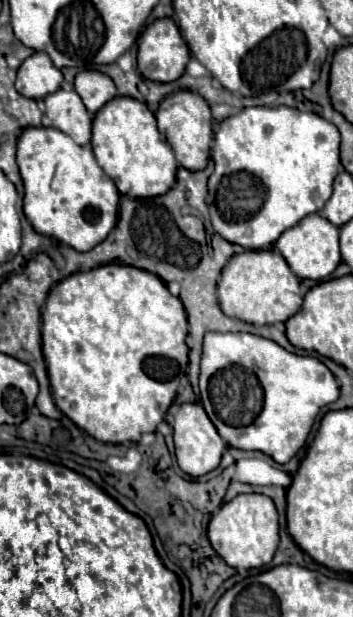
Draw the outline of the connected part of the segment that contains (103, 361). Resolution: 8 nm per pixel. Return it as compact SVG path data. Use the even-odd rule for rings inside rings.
M102 264L96 266L88 272L78 272L78 274L70 274L68 278L60 280L48 294L46 306L42 310L42 354L46 360L46 368L48 368L48 378L50 378L50 388L52 388L52 396L56 406L82 430L86 430L90 436L94 436L100 442L138 442L142 434L146 432L154 432L156 426L164 420L164 414L168 410L168 406L172 404L178 384L180 384L180 376L186 372L188 368L188 344L186 344L186 334L188 334L188 320L186 320L186 312L184 306L180 302L180 298L172 296L166 288L166 284L150 272L144 272L140 268L132 268L126 264Z

